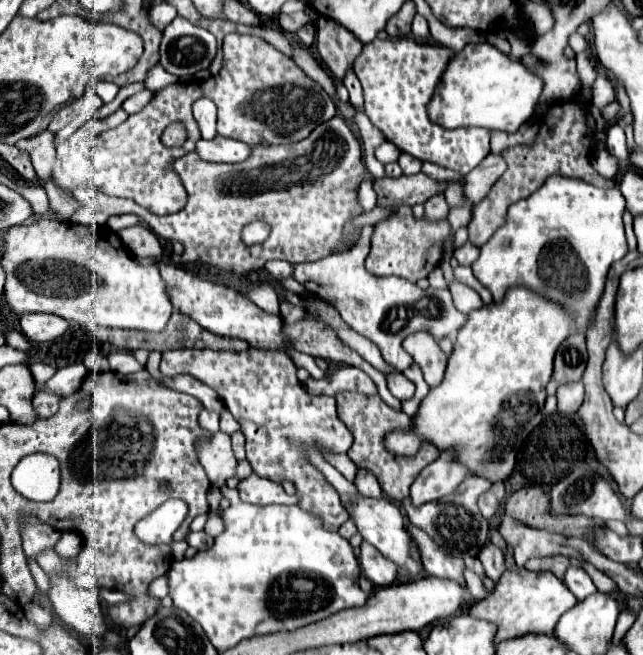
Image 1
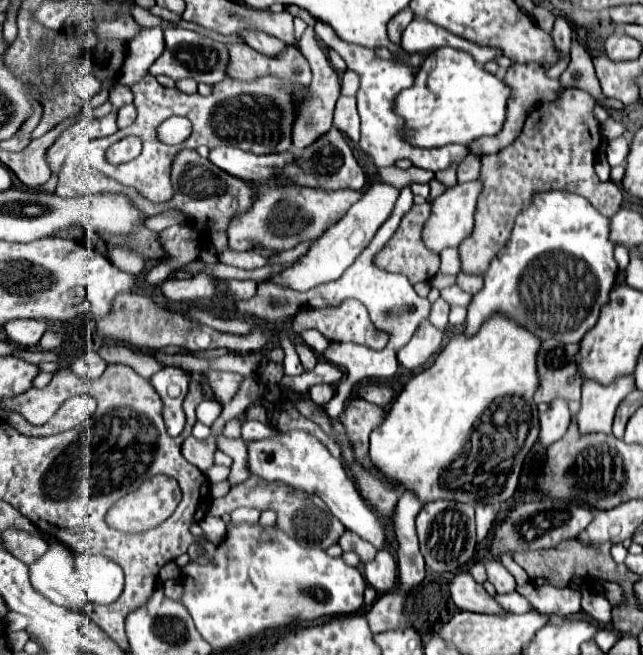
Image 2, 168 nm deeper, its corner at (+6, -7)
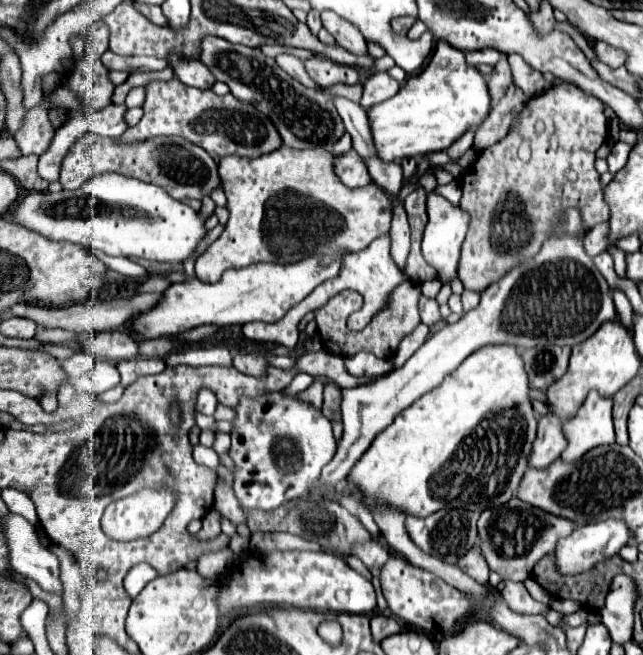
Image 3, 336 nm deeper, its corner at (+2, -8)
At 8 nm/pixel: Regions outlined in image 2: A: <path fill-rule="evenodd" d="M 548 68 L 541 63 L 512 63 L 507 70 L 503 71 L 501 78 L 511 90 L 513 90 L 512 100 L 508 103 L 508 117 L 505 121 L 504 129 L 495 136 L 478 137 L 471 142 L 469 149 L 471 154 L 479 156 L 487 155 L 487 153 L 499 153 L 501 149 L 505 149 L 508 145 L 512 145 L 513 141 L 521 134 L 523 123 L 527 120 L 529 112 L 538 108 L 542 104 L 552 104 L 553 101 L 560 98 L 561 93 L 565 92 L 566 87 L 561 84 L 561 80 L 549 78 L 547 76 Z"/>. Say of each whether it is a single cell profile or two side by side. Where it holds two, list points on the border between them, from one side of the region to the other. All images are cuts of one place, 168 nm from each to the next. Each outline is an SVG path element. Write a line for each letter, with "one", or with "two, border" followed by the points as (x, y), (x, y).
A: one

